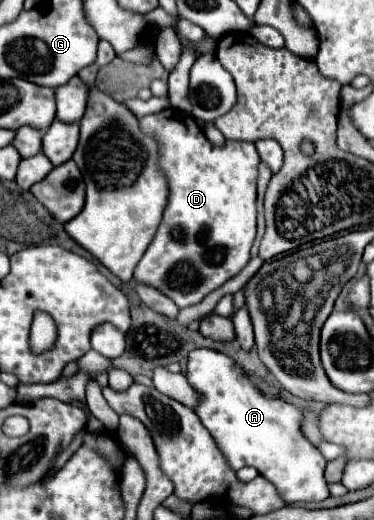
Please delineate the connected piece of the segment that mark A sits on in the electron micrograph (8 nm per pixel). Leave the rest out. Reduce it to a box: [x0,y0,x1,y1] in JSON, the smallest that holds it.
[187,349,331,503]

